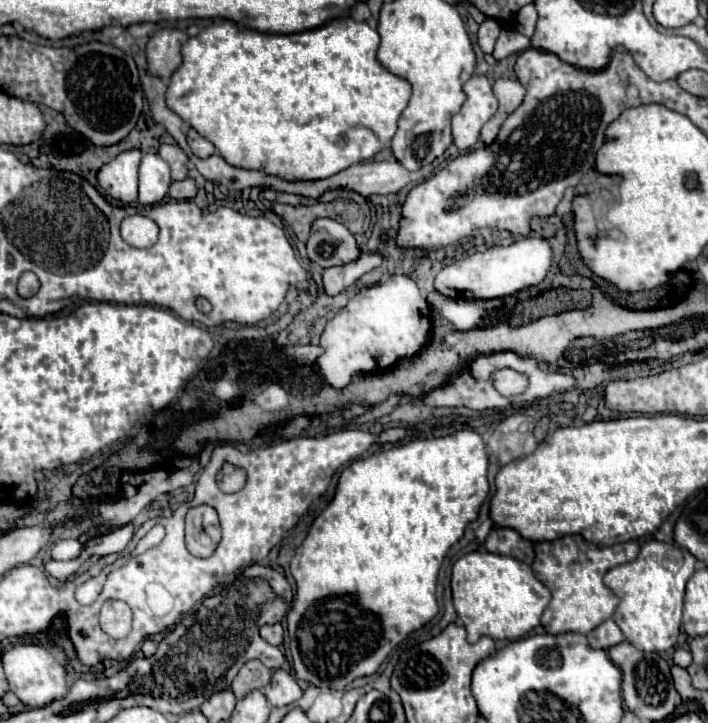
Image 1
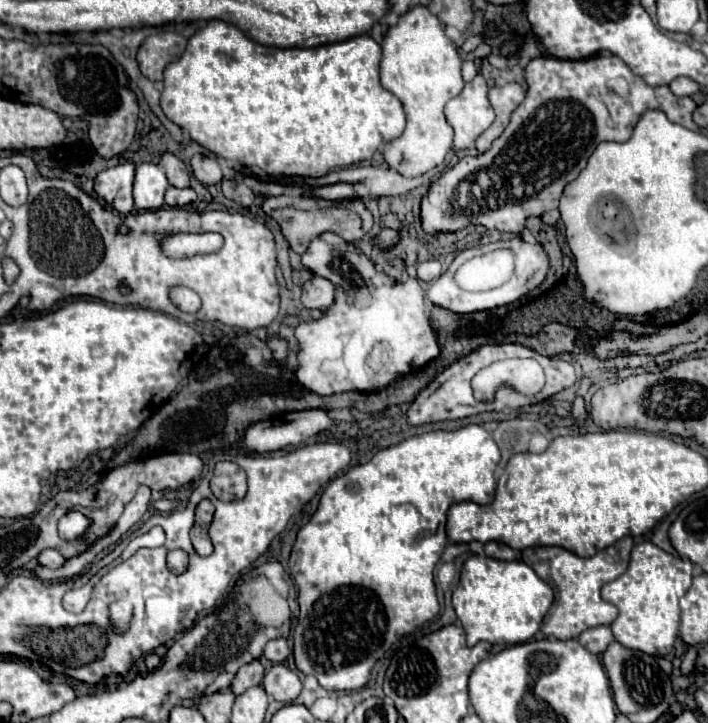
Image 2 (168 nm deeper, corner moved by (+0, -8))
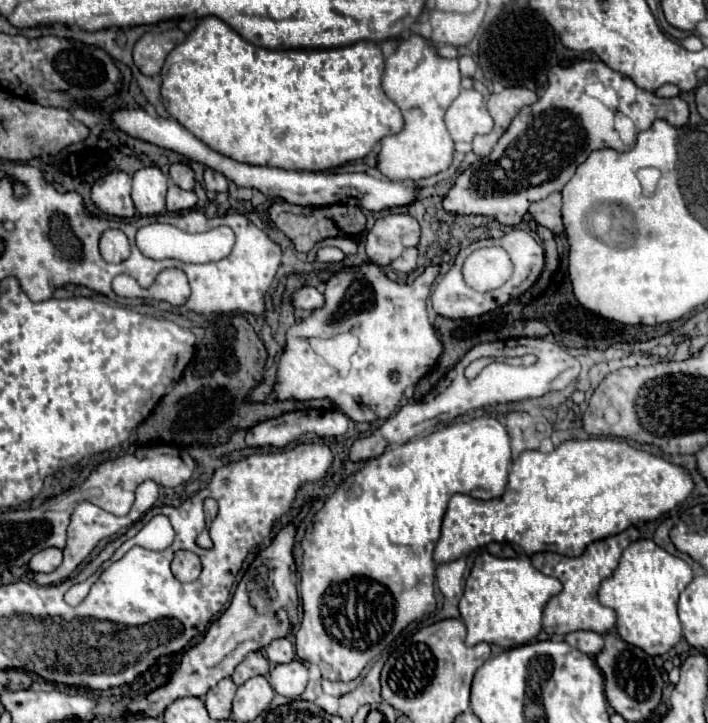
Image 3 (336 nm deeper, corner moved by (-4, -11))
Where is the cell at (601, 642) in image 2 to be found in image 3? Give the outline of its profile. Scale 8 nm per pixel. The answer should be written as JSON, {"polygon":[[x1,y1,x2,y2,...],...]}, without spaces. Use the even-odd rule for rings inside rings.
{"polygon":[[585,630,569,632,565,636,565,642,571,644,573,648,577,648,579,652,587,654,587,656,597,656,603,648,603,636,597,632,585,632]]}

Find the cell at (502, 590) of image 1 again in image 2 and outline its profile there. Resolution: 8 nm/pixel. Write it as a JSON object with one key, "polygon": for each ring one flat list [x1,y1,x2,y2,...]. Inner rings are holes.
{"polygon":[[473,555,463,563,459,585,453,591,453,607,465,629,467,645,479,641,515,645,533,639,553,603,553,589,541,581,523,561,499,561]]}

